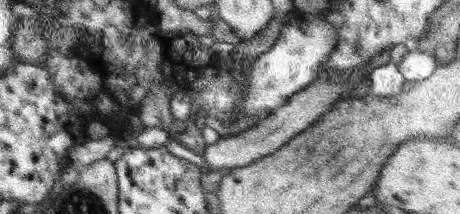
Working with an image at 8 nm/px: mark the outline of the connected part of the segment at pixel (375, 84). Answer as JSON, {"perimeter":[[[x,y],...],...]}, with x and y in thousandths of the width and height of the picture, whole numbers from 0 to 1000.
{"perimeter":[[[843,290],[811,322],[804,341],[804,444],[846,458],[867,444],[885,383],[863,299]]]}

